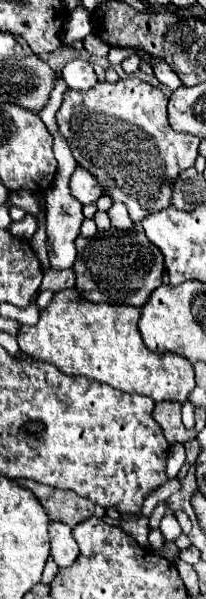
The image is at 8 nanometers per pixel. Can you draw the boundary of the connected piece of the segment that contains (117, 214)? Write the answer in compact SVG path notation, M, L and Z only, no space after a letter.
M112 204L112 208L108 210L108 216L110 216L110 222L112 222L112 226L114 228L118 228L118 230L128 230L128 228L132 228L134 226L134 222L130 220L130 216L128 216L128 210L126 210L126 206L124 204Z

